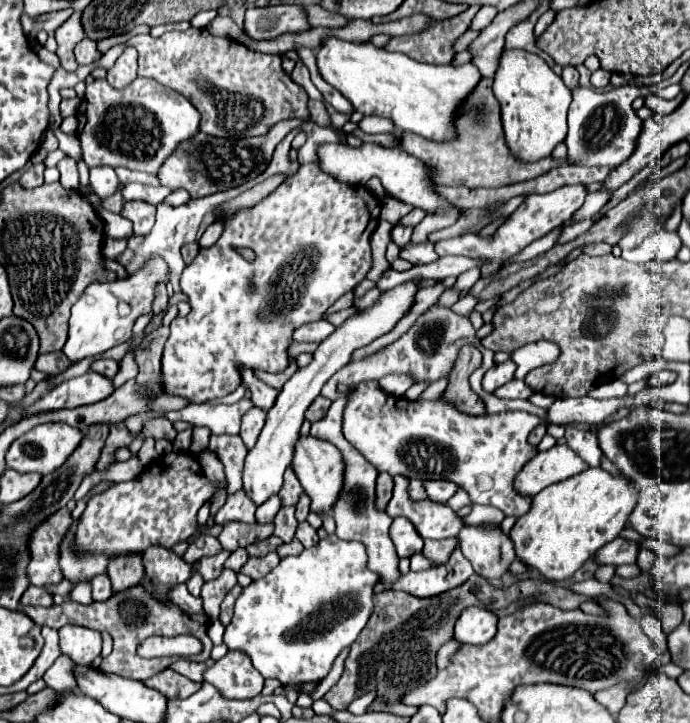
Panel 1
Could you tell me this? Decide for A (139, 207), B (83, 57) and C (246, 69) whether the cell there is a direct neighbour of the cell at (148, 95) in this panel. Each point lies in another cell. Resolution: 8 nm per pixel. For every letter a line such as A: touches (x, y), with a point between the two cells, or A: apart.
A: apart
B: apart
C: touches (178, 93)

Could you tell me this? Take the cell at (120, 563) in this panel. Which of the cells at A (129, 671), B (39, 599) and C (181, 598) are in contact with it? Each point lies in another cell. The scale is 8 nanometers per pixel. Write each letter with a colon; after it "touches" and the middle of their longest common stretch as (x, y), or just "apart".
A: touches (128, 586)
B: apart
C: apart

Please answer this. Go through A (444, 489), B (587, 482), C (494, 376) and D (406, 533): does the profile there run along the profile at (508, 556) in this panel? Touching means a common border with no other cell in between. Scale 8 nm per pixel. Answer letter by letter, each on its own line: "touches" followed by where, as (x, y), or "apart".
A: apart
B: touches (512, 545)
C: apart
D: apart

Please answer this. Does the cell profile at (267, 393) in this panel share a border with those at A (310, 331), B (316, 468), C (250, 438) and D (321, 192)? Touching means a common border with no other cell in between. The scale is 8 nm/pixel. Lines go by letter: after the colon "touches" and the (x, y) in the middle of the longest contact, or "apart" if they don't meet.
A: apart
B: apart
C: touches (260, 407)
D: touches (243, 371)

